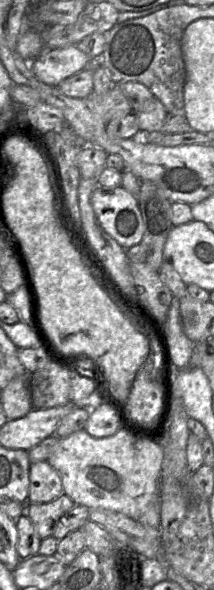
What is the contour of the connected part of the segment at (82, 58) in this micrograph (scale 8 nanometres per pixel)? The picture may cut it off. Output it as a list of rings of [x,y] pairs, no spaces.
[[[76,45],[57,49],[48,49],[33,61],[33,72],[43,83],[59,86],[65,79],[94,65],[85,53]]]

